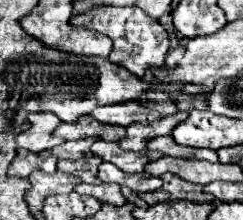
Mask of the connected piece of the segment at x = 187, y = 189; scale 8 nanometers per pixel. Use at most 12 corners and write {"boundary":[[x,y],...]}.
{"boundary":[[162,174],[162,188],[142,196],[162,200],[212,202],[202,186],[176,174]]}

